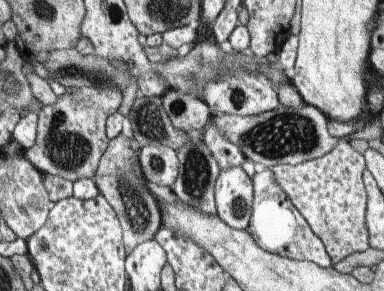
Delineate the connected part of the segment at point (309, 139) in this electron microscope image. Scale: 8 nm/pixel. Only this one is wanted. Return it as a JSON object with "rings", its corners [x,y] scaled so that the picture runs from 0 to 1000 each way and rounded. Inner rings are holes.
{"rings":[[[789,351],[773,371],[727,364],[661,399],[570,392],[555,402],[563,440],[617,502],[638,543],[654,546],[672,574],[711,581],[716,570],[773,567],[794,550],[813,550],[859,522],[883,474],[852,450],[854,409],[823,368]]]}

